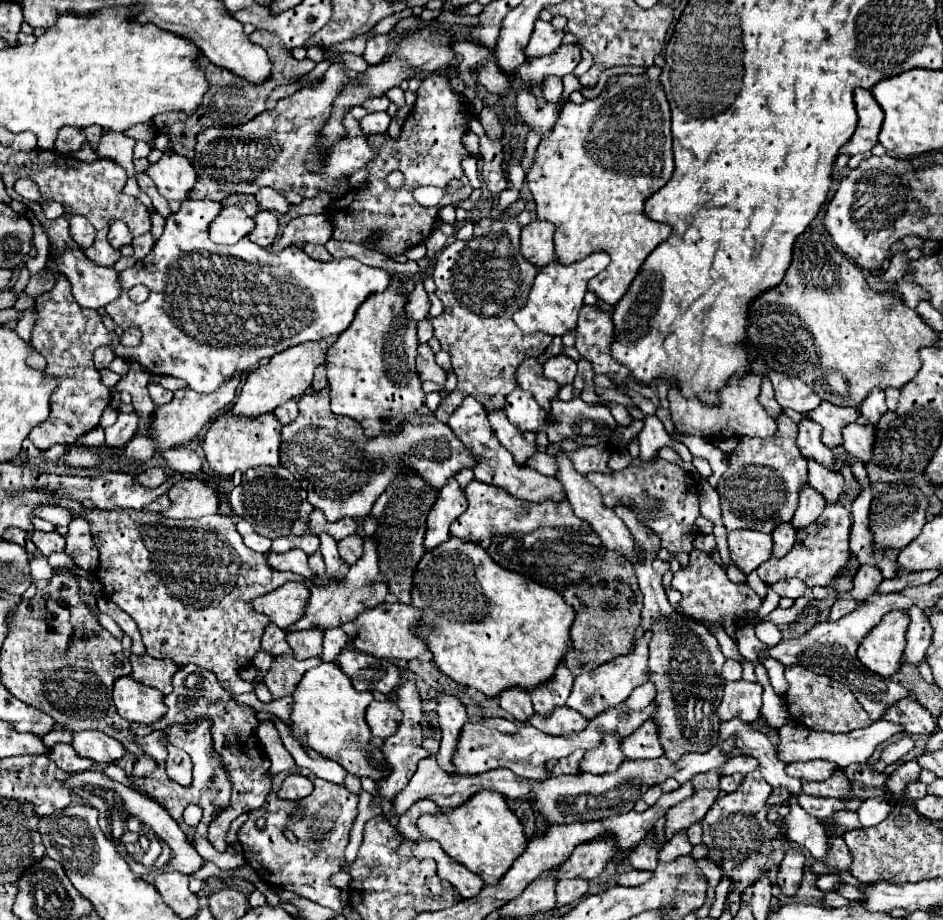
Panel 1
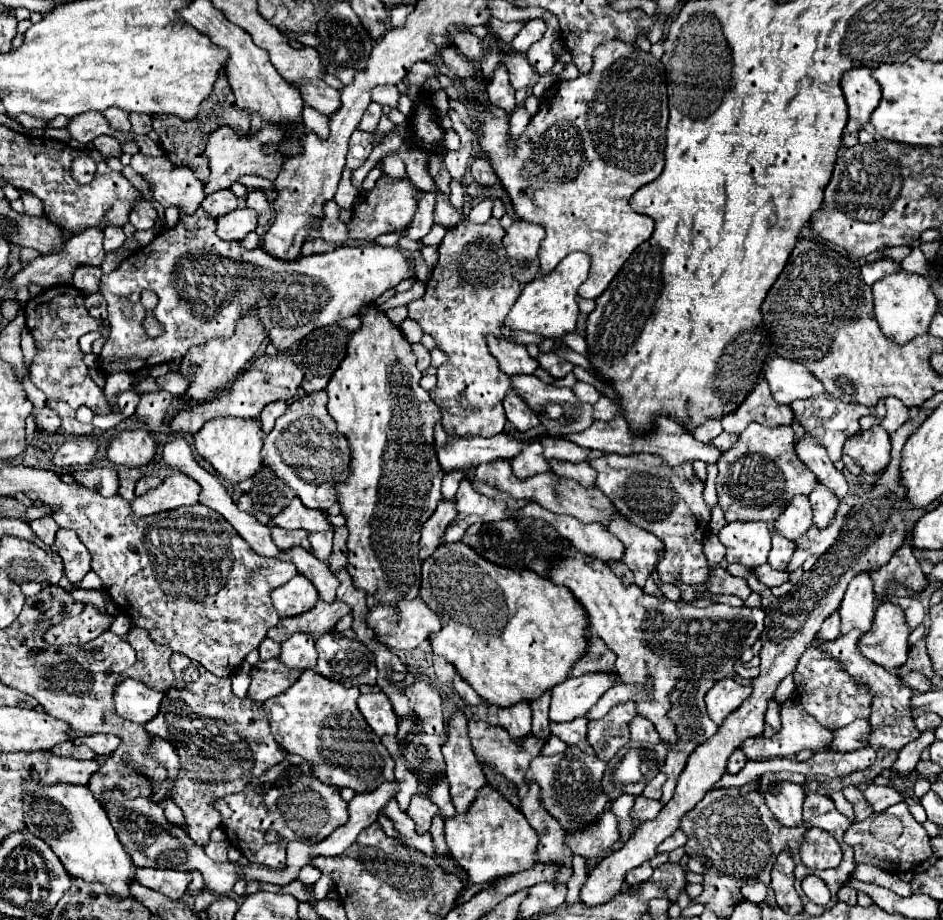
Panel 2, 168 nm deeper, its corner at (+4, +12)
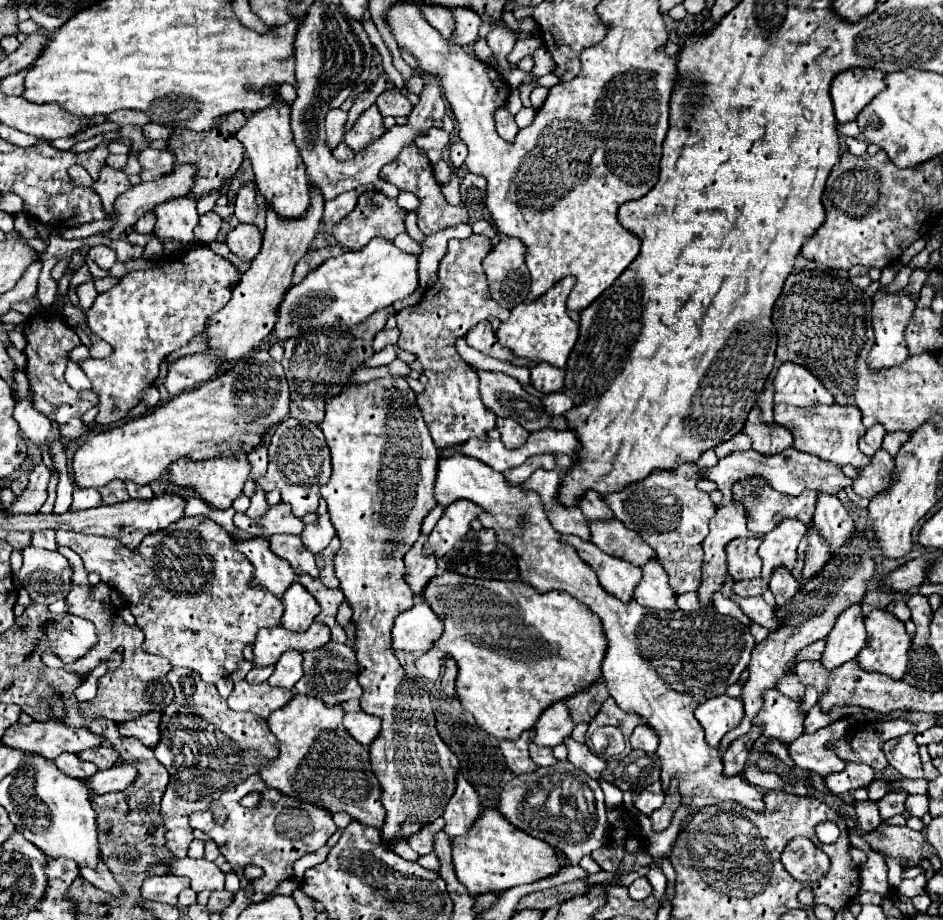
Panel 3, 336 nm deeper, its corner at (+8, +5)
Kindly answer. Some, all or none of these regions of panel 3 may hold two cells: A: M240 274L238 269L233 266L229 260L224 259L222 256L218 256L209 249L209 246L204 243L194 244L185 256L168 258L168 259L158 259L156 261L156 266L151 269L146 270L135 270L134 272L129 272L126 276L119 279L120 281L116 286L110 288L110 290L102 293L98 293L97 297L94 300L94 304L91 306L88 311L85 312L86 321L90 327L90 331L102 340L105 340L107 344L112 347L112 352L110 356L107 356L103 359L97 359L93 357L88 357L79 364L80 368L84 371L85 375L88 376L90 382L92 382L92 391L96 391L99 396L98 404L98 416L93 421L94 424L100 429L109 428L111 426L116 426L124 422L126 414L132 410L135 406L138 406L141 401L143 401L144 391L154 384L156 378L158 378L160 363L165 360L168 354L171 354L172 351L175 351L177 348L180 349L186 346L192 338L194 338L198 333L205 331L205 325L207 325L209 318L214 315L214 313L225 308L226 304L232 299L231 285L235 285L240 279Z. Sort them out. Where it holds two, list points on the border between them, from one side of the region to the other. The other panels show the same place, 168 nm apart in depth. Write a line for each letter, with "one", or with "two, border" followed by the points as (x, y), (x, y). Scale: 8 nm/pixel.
A: one

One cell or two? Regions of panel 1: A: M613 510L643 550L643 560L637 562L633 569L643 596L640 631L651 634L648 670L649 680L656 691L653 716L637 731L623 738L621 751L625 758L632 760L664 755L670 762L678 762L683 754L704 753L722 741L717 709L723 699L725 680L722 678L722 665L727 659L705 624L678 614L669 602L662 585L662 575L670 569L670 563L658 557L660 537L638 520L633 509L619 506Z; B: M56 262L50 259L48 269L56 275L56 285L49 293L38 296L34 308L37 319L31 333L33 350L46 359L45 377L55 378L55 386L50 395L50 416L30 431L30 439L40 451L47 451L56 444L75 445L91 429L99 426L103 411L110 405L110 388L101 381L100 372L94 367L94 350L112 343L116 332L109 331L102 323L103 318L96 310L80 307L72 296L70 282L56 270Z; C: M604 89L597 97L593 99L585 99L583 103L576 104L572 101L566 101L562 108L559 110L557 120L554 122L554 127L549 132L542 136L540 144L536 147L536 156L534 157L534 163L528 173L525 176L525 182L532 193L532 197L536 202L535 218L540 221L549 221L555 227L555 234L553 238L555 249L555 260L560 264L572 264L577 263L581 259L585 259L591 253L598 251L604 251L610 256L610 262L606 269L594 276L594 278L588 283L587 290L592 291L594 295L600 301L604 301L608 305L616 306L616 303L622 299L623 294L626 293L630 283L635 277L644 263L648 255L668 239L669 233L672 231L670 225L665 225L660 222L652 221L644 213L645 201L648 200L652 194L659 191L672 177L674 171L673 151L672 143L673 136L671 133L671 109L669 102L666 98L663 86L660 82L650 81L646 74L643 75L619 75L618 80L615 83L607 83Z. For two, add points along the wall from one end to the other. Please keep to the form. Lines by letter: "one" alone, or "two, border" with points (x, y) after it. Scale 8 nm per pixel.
A: two, border (648, 718), (657, 727), (657, 737), (664, 754)
B: one
C: one

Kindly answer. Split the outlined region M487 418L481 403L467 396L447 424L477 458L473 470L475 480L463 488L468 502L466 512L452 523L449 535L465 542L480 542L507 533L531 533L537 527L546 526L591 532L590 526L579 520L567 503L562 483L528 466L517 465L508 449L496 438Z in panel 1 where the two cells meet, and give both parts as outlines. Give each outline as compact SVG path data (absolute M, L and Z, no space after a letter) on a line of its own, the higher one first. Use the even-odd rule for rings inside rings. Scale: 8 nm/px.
M467 396L458 409L453 411L447 424L454 435L467 445L469 451L476 456L477 464L473 470L475 480L487 485L500 487L500 489L506 490L506 493L510 494L511 497L522 501L540 503L567 500L566 490L563 488L562 483L557 481L557 478L547 477L547 475L542 475L528 466L522 467L516 464L508 449L503 448L503 445L496 438L487 418L488 414L482 408L481 403L478 403L474 397Z
M474 480L463 488L468 502L466 512L454 521L449 535L465 542L480 542L507 533L531 533L537 527L555 527L573 531L591 532L586 522L579 520L567 500L561 502L544 501L534 503L511 497L506 490Z

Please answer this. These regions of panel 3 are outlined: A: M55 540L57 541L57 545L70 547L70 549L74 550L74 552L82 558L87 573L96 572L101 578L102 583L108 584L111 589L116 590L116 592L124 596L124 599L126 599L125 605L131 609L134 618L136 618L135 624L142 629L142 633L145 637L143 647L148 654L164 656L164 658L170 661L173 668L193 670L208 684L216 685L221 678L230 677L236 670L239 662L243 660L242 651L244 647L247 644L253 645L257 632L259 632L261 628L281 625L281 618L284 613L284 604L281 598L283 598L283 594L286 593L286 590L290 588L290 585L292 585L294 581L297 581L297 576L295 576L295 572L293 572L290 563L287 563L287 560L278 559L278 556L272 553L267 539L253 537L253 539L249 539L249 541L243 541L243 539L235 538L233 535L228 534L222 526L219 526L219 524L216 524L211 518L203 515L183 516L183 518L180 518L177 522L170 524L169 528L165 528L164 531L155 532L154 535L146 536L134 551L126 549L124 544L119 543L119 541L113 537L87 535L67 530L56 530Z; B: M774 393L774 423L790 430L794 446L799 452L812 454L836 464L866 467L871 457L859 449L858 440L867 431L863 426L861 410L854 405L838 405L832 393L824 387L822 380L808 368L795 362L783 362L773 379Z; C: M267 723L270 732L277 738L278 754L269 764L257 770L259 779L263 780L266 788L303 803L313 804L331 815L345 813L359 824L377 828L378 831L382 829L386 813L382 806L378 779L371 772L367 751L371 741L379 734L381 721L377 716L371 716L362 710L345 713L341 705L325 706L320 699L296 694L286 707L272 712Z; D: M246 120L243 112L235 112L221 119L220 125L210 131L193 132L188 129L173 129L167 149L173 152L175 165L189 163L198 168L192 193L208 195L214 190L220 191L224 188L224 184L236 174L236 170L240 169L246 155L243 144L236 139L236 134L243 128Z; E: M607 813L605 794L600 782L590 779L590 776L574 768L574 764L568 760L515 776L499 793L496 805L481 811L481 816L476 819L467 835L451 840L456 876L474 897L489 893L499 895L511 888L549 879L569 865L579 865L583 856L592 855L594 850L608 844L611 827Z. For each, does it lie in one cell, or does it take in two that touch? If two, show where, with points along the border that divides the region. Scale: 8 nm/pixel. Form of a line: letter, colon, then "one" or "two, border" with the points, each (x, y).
A: two, border (236, 538), (234, 540), (237, 548), (253, 567), (254, 579), (280, 599)
B: two, border (775, 403), (782, 402), (795, 406), (830, 405), (834, 403)
C: two, border (345, 713), (341, 721), (342, 727), (359, 743), (367, 746)
D: one
E: two, border (492, 808), (515, 827), (542, 839), (564, 854), (569, 864)

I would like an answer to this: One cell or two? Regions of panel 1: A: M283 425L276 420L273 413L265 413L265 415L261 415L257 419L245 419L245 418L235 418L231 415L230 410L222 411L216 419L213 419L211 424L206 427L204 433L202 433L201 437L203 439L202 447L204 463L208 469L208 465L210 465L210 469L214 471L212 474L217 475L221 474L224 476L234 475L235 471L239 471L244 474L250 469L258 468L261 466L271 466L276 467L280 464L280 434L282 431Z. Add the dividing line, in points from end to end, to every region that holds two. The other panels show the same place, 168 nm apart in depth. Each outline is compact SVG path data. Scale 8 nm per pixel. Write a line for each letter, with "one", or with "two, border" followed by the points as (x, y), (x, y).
A: one

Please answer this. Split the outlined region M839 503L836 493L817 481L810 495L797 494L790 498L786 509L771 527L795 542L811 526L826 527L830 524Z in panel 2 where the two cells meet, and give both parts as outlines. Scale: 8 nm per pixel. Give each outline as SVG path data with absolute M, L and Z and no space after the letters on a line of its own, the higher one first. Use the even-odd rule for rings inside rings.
M817 481L814 489L807 496L812 504L813 526L826 527L826 524L830 524L830 520L841 503L836 493L831 492L829 487Z
M797 494L790 498L786 509L771 527L776 528L786 539L795 542L811 526L813 526L812 504L808 496Z

